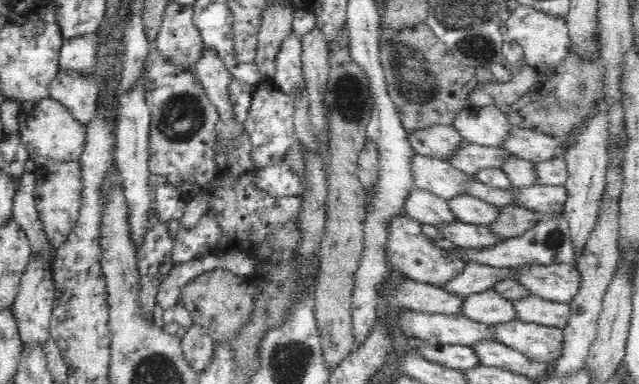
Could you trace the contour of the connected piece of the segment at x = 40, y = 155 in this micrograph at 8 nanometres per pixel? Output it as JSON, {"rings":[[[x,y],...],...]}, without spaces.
{"rings":[[[50,97],[24,101],[18,113],[19,133],[28,157],[38,167],[52,161],[78,161],[85,149],[87,127],[76,121],[68,109]]]}

